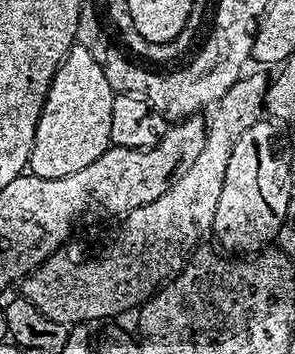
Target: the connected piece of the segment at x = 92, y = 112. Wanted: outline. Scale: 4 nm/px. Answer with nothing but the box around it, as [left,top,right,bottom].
[28,45,114,179]

